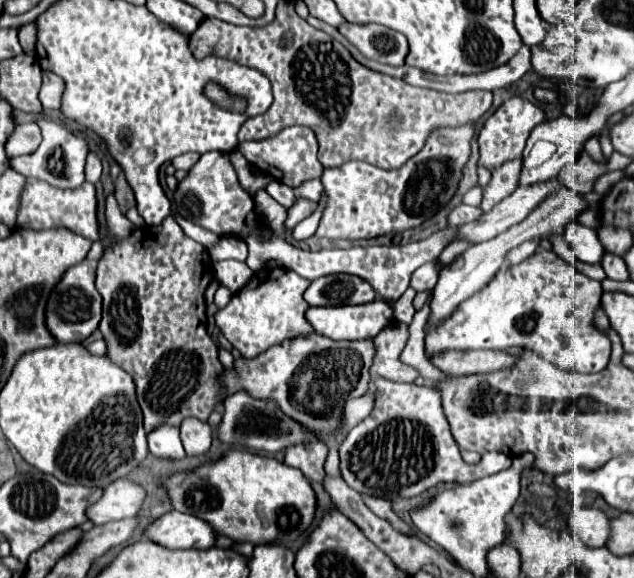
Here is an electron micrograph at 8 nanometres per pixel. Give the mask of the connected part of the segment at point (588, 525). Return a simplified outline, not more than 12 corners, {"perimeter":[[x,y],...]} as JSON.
{"perimeter":[[595,507],[569,513],[569,529],[589,547],[605,547],[611,519]]}

